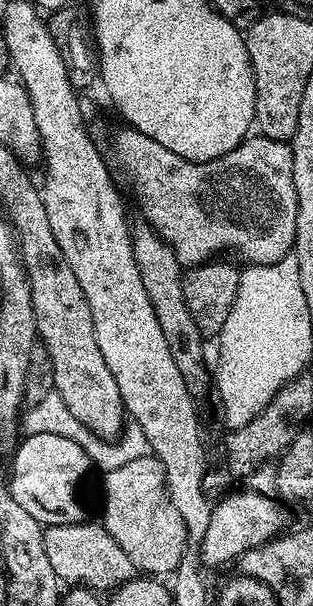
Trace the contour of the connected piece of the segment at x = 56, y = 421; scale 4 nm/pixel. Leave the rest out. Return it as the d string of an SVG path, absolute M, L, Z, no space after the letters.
M55 389L50 390L42 400L31 403L25 409L20 424L22 429L24 428L23 433L25 435L58 435L76 441L84 448L85 454L89 456L91 463L97 469L99 467L99 471L102 472L118 468L131 460L142 459L151 455L148 438L144 435L144 430L135 422L129 421L123 427L123 431L117 440L100 438L92 433L86 425L81 424L76 416L73 416L64 403L63 397Z

